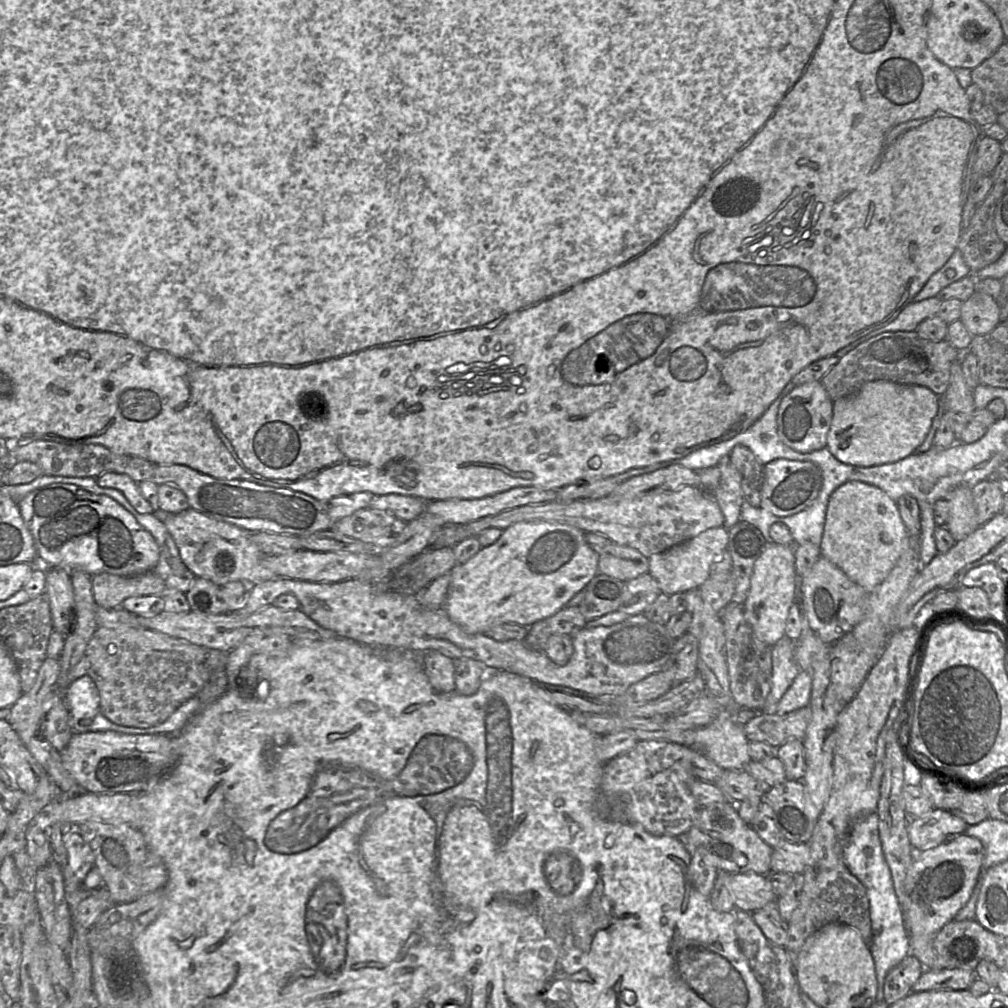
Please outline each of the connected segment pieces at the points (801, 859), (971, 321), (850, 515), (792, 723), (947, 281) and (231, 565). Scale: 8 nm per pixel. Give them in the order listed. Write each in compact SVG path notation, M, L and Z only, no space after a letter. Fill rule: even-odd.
M782 839L773 848L770 869L774 872L800 874L803 873L809 858L810 850L807 843L792 843Z
M975 291L962 303L960 320L972 336L987 334L1001 322L999 305L989 294Z
M848 481L831 494L820 545L821 556L867 592L875 590L887 578L909 546L910 534L896 501L885 491L865 482Z
M809 706L783 715L759 713L742 727L748 741L765 742L778 748L792 740L803 740L811 715Z
M957 248L943 267L928 279L912 301L919 302L934 297L943 288L970 275L973 274L965 263L961 251Z
M192 508L178 513L172 513L164 521L164 524L179 550L183 563L196 577L210 580L217 585L239 580L248 586L255 585L265 580L284 578L277 577L262 564L261 559L264 553L249 540L248 532L238 526L210 518Z

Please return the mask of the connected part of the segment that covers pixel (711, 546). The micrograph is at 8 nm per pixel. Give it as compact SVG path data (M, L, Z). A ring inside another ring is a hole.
M724 525L709 528L682 544L653 554L649 557L649 573L657 580L661 591L669 596L699 588L709 578L712 563L727 549L728 539Z

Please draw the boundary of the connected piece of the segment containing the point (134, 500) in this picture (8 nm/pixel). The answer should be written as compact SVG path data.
M107 471L98 476L96 481L101 487L119 490L139 513L153 514L155 512L141 494L138 483L128 475Z

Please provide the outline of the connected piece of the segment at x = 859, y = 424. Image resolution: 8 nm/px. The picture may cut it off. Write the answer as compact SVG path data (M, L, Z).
M889 380L866 382L854 393L833 401L826 447L839 461L854 466L870 467L899 461L914 454L923 443L939 405L940 397L925 386Z

